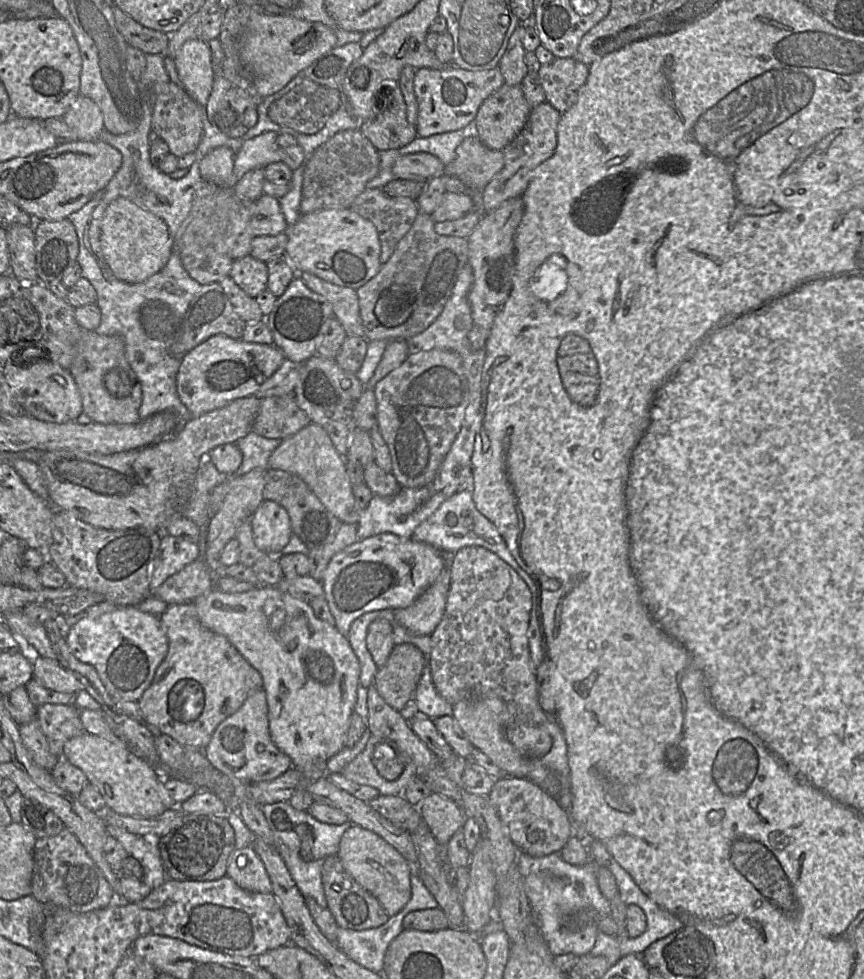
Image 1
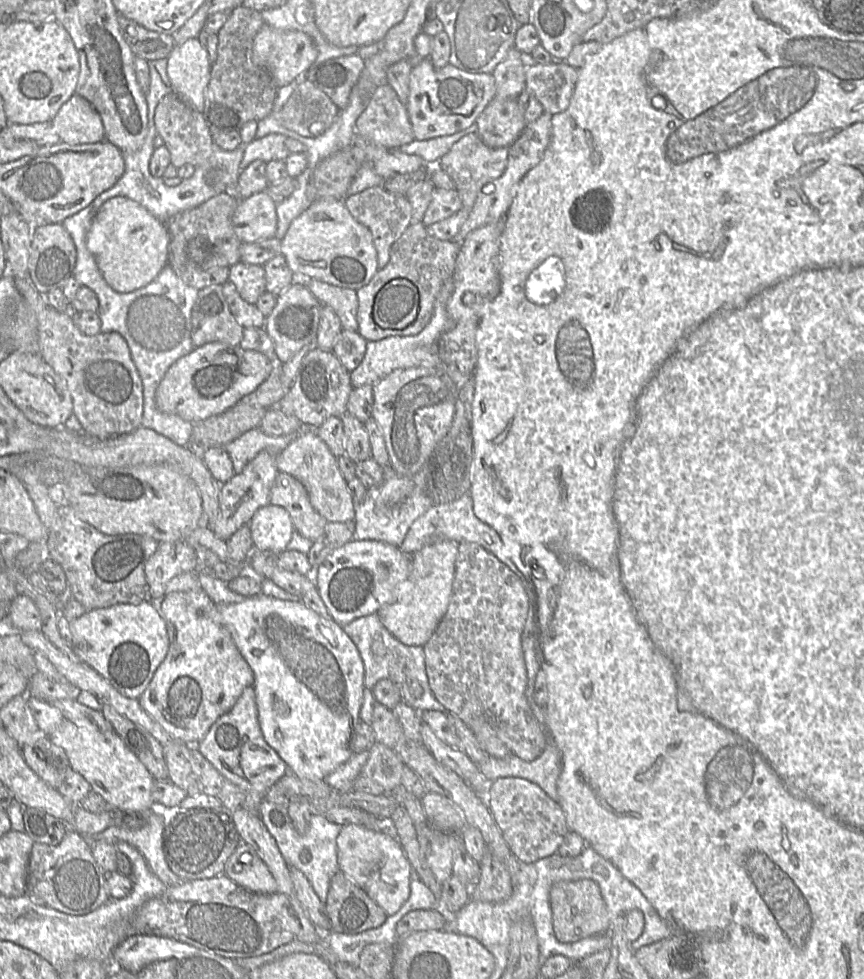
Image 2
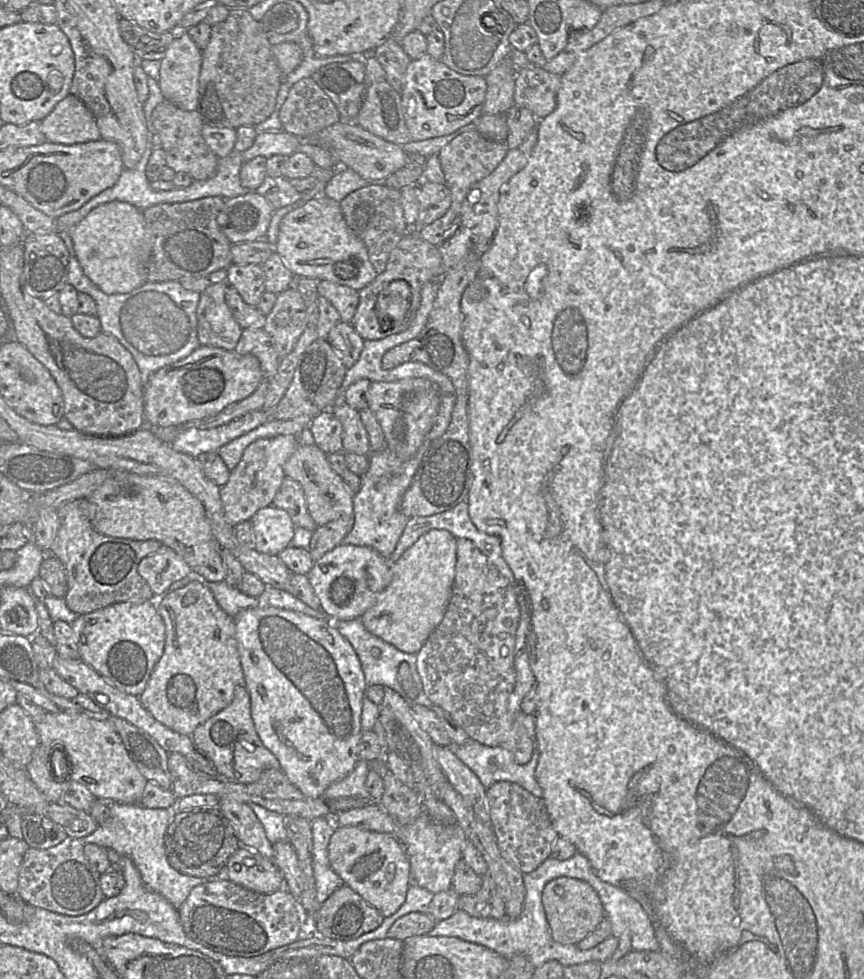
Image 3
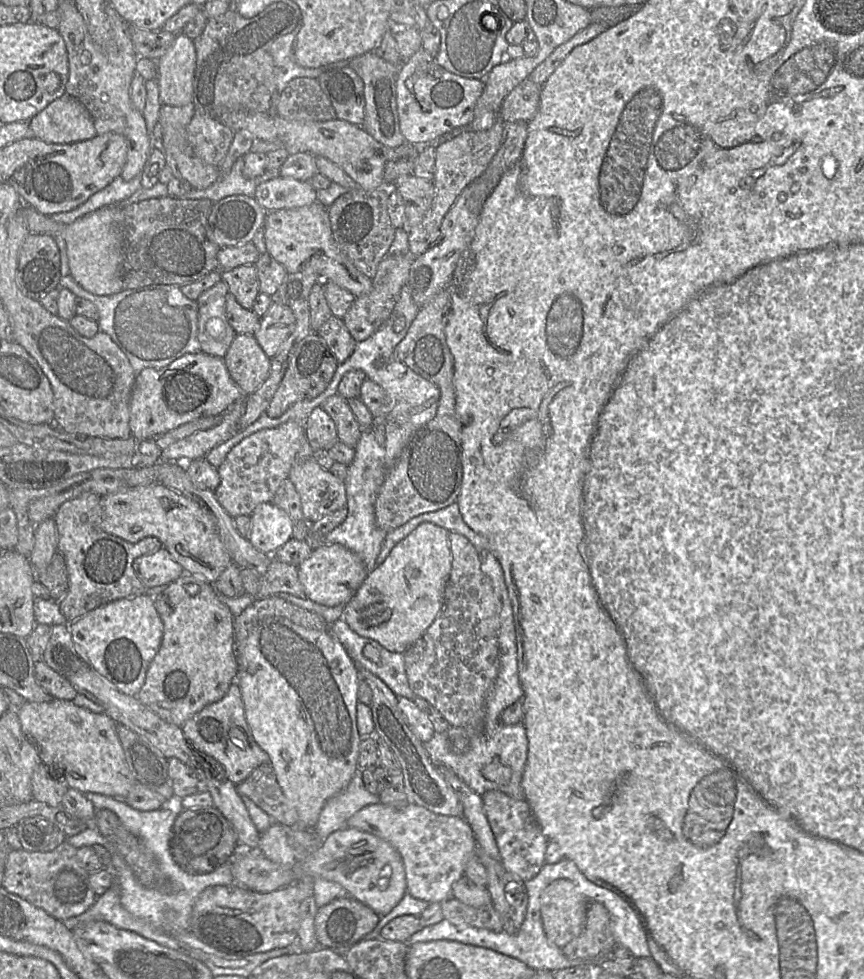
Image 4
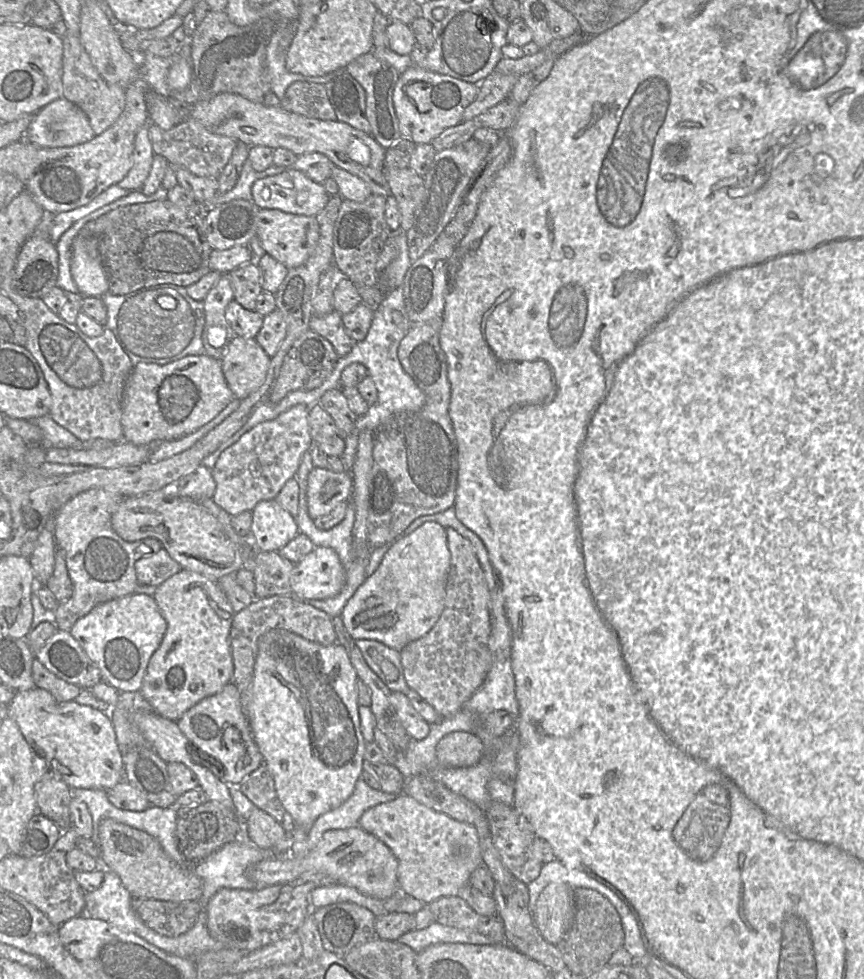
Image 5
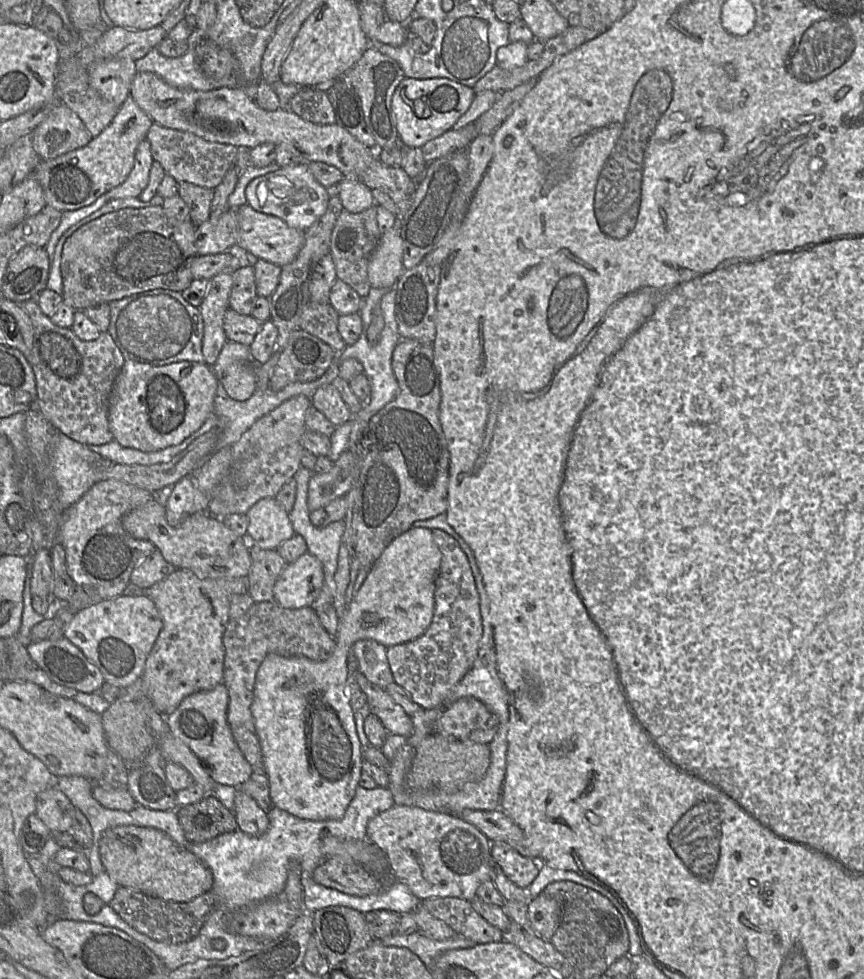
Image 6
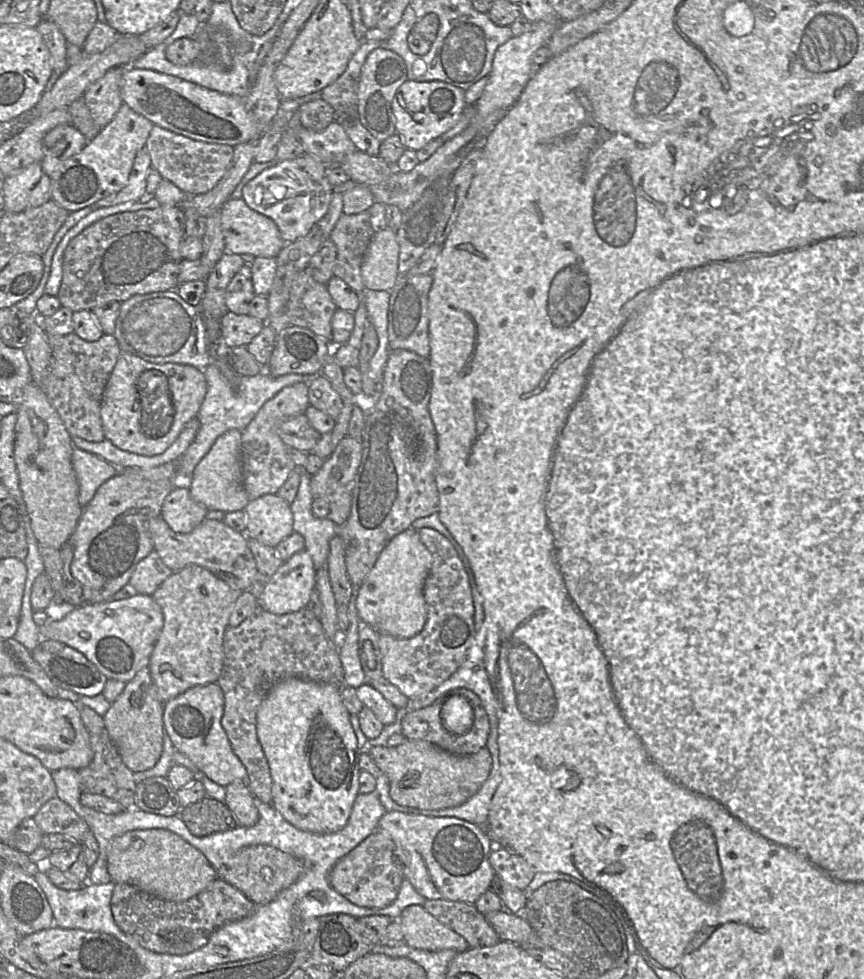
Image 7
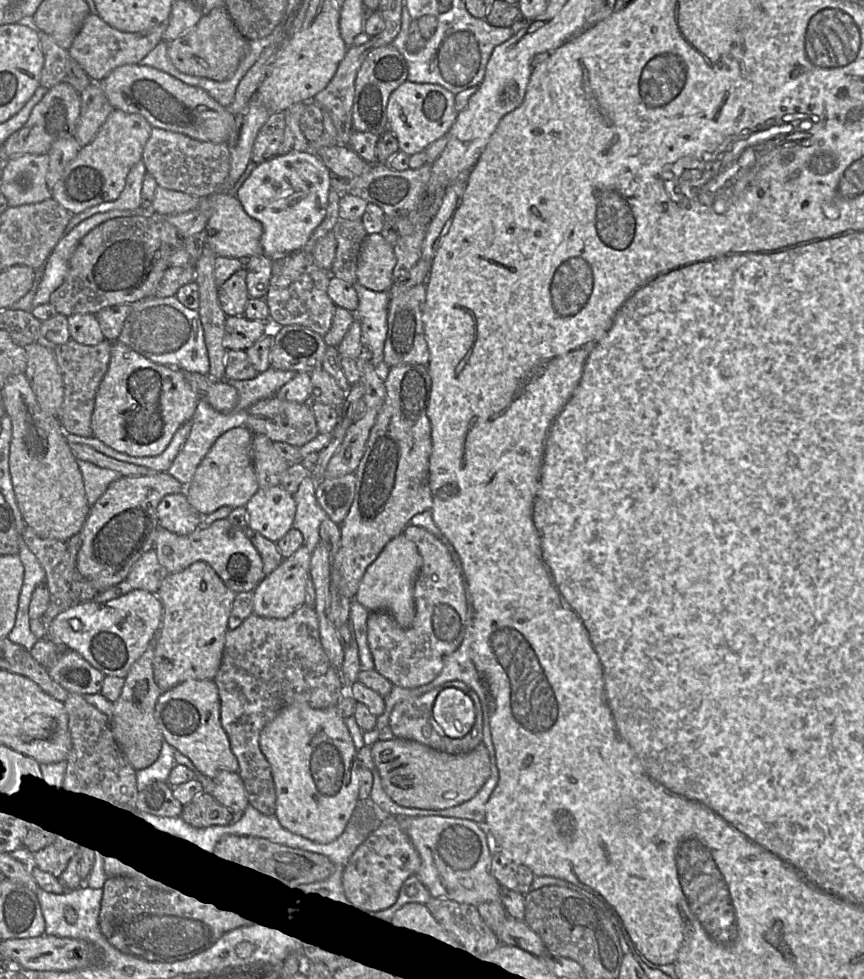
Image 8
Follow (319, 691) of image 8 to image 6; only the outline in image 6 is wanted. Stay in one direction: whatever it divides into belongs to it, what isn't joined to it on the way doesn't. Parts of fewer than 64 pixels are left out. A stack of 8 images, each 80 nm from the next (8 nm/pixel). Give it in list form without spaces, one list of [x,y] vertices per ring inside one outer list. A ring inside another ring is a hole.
[[[269,600],[255,602],[242,616],[230,619],[223,636],[223,644],[225,667],[222,683],[229,693],[227,720],[234,739],[251,764],[254,774],[265,775],[264,758],[252,713],[256,675],[261,663],[272,653],[325,661],[332,656],[336,640],[323,627],[312,607],[289,609]]]

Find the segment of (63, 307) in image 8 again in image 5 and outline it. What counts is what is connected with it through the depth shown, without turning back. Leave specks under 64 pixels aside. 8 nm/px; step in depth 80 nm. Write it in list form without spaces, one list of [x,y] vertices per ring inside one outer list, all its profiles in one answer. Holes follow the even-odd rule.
[[[158,200],[123,206],[87,222],[80,234],[89,234],[99,239],[99,253],[109,281],[108,293],[125,295],[136,290],[174,284],[186,288],[210,272],[209,256],[212,248],[204,234],[204,220],[209,207],[193,202],[189,206],[177,206],[169,200]]]

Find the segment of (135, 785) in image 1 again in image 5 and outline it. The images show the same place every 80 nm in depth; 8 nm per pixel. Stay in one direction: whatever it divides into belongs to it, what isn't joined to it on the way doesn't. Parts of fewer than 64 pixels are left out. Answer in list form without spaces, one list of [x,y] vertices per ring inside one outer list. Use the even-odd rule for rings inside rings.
[[[34,687],[17,691],[7,705],[7,717],[15,721],[26,742],[46,762],[51,775],[65,782],[70,788],[109,790],[124,780],[124,753],[122,752],[109,713],[74,701],[59,702],[50,692]]]

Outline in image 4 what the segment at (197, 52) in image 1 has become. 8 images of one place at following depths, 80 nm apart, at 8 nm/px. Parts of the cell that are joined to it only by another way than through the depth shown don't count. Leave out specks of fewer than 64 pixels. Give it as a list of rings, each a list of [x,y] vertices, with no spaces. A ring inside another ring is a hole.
[[[180,33],[158,60],[157,83],[163,105],[185,106],[192,102],[196,50],[192,39]]]

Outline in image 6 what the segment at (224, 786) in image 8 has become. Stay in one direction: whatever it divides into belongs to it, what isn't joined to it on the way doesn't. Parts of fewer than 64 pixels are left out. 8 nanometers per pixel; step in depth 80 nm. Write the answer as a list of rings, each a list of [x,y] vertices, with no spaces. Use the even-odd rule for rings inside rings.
[[[241,788],[237,789],[234,813],[240,830],[252,836],[262,836],[269,829],[268,813]]]

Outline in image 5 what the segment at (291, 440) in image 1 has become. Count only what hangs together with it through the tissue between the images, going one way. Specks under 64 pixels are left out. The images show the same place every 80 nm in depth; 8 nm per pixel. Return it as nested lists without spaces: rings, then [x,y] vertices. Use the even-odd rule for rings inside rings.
[[[313,467],[308,475],[307,506],[312,520],[330,513],[337,505],[348,502],[352,493],[352,477],[346,472],[335,473],[325,468]]]

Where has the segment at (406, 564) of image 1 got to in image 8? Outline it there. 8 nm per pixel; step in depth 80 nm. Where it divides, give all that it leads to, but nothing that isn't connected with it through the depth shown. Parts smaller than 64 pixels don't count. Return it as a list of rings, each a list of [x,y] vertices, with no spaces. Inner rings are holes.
[[[305,545],[298,548],[295,553],[265,576],[253,590],[252,613],[267,617],[283,619],[290,616],[305,603],[305,585],[310,578],[309,568],[311,553]]]

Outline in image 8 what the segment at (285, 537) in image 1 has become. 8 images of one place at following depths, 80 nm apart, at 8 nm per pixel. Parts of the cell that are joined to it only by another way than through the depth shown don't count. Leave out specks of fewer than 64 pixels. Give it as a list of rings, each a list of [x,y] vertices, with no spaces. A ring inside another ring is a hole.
[[[280,485],[258,489],[245,505],[246,531],[256,532],[276,543],[291,528],[296,505],[293,496]]]

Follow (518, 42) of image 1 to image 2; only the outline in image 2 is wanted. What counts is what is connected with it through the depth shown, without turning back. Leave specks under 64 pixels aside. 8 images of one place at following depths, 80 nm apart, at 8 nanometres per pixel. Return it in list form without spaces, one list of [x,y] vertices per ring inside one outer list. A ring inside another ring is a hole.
[[[511,47],[505,58],[501,60],[492,75],[495,79],[495,97],[501,99],[517,99],[525,88],[526,68],[521,61],[520,51]]]

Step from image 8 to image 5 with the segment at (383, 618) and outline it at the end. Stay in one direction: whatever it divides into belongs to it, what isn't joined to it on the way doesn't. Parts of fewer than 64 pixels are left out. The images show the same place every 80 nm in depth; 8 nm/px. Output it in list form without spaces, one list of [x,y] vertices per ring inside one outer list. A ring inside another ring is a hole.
[[[445,528],[450,552],[450,568],[446,582],[443,611],[433,628],[423,637],[409,643],[400,650],[403,674],[410,689],[434,707],[440,717],[451,717],[483,684],[491,668],[491,619],[489,612],[489,590],[483,570],[470,542],[452,528]]]

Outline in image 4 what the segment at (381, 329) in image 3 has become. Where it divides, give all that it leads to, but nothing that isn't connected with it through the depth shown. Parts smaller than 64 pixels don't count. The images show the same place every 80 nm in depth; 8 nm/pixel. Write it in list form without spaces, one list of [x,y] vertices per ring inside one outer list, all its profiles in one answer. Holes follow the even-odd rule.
[[[410,252],[406,254],[386,254],[380,262],[376,276],[372,279],[371,291],[366,295],[357,297],[342,318],[356,342],[369,338],[390,318],[399,300],[401,289],[407,284],[411,264],[415,258]]]

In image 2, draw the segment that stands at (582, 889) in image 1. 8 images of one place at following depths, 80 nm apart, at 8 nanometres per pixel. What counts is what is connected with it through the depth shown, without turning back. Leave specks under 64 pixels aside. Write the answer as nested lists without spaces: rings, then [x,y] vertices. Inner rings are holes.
[[[588,845],[577,857],[562,857],[556,852],[534,863],[527,864],[519,861],[519,868],[513,876],[512,893],[507,900],[499,903],[488,903],[470,899],[455,915],[448,917],[446,929],[473,937],[484,947],[508,946],[511,925],[519,918],[528,916],[536,930],[541,962],[554,955],[563,955],[570,959],[572,963],[577,963],[589,955],[610,948],[611,937],[607,933],[592,935],[572,943],[559,942],[553,930],[549,893],[552,886],[557,882],[580,879],[593,880],[602,891],[592,874],[595,872],[593,868],[598,865],[604,866],[605,861],[607,860]]]

